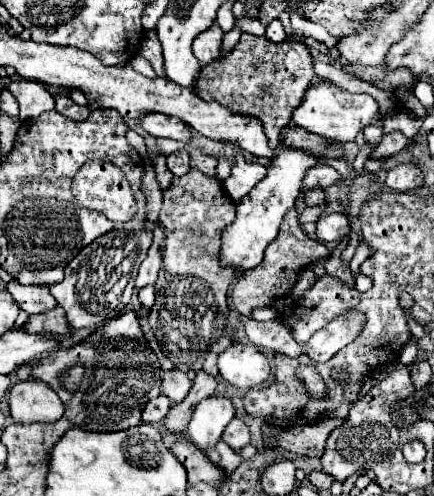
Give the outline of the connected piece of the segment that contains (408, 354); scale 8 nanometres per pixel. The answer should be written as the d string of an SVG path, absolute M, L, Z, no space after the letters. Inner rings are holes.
M418 343L405 345L401 350L399 359L403 365L412 365L415 363L418 360Z

